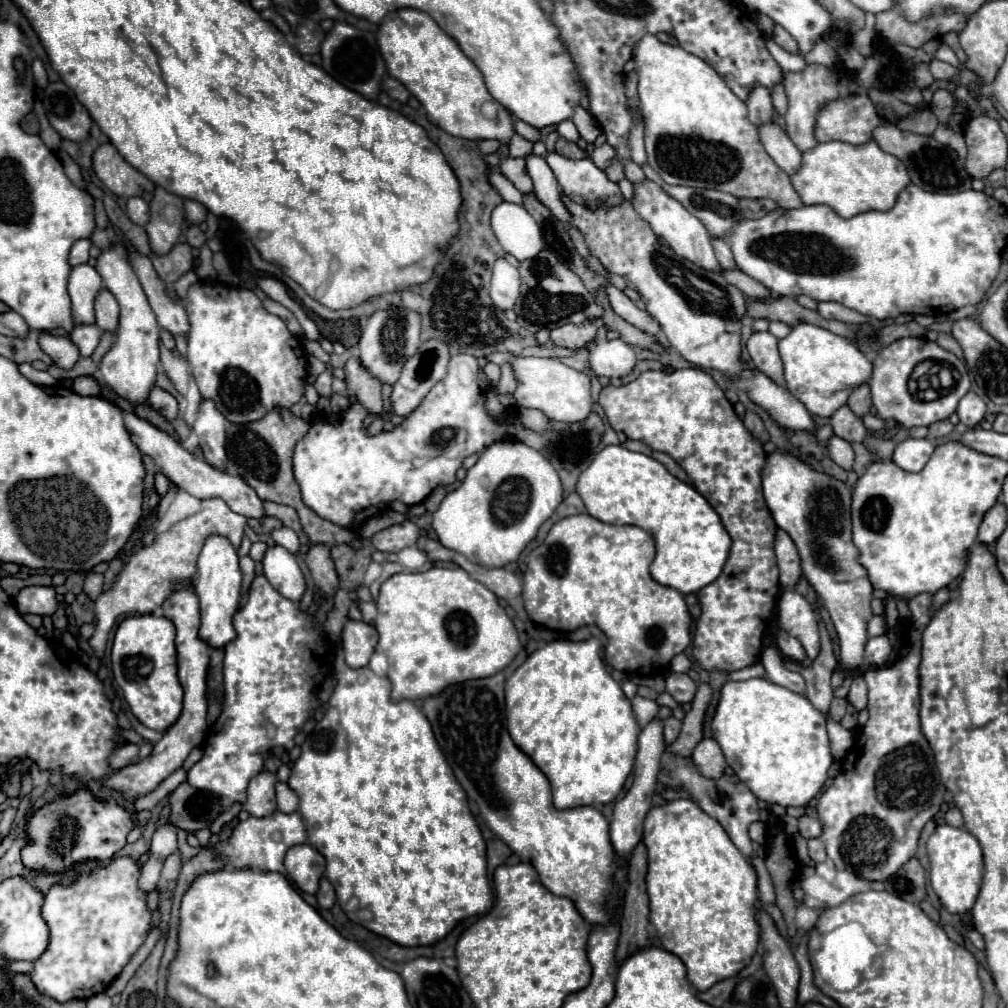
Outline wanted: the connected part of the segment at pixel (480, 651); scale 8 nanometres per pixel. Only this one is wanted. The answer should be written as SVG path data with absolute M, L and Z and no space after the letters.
M450 565L448 567L434 566L424 573L396 573L390 579L386 579L380 587L380 597L378 597L378 617L374 621L374 627L378 631L378 651L384 653L388 657L390 669L388 669L388 679L392 683L392 699L424 699L428 697L428 693L440 693L440 689L444 689L444 685L452 685L452 681L468 681L472 677L492 677L494 673L502 671L504 667L508 667L512 663L512 659L518 655L520 651L520 639L518 639L518 631L512 623L512 619L506 615L504 607L498 603L498 597L480 581L472 579L462 567Z

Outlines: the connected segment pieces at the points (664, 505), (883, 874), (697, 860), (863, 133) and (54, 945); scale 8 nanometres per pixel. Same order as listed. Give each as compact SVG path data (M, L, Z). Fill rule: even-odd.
M608 445L596 455L596 459L580 475L576 491L580 493L580 497L586 505L586 511L592 517L596 517L604 523L612 523L612 525L636 525L654 537L656 559L650 565L650 575L656 583L672 587L672 589L680 591L682 595L688 595L688 593L700 591L702 587L706 587L708 583L718 579L718 575L722 573L724 563L730 553L732 539L730 539L728 531L724 529L720 515L694 487L690 487L690 485L682 483L680 479L676 479L674 475L670 475L666 471L666 467L662 463L658 463L656 459L652 459L644 453L628 451L622 445Z
M920 643L906 645L896 665L884 669L870 669L864 673L864 679L868 683L870 717L850 749L853 751L846 755L840 775L832 779L832 783L828 785L828 789L818 799L816 805L816 813L822 823L822 835L818 839L826 845L828 857L836 863L838 869L840 855L846 867L850 867L856 875L860 875L866 881L886 881L904 865L904 861L914 857L920 829L928 819L936 815L936 811L930 807L940 805L946 791L944 785L940 783L932 749L920 731L918 665L920 665Z
M690 799L654 805L646 813L642 841L648 851L650 921L664 949L684 961L688 981L698 991L738 975L750 965L760 935L754 919L758 901L754 867L732 845L722 825Z
M852 95L828 103L816 121L816 139L822 141L846 141L860 145L872 139L872 129L882 125L884 119L876 113L868 95Z
M118 857L108 867L80 875L80 879L72 885L54 885L48 891L48 895L44 897L42 917L46 919L52 937L46 953L34 963L34 969L30 973L34 985L42 993L48 993L60 1003L70 999L88 999L102 993L116 979L116 975L132 959L150 931L152 913L146 907L146 893L140 893L140 889L136 889L138 877L140 867L136 865L136 861L130 857Z

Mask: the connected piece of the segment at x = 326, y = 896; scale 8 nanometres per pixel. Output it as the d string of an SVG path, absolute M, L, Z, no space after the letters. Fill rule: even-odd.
M322 877L322 881L320 881L320 891L316 893L316 899L318 899L318 905L320 905L322 909L332 909L334 901L336 901L332 883L330 883L326 877Z

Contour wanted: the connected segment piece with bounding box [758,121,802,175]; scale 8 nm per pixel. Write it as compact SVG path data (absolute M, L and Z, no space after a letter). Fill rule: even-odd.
M762 123L758 125L758 133L766 153L776 161L776 165L780 165L780 169L784 169L790 175L800 167L802 153L778 123Z

